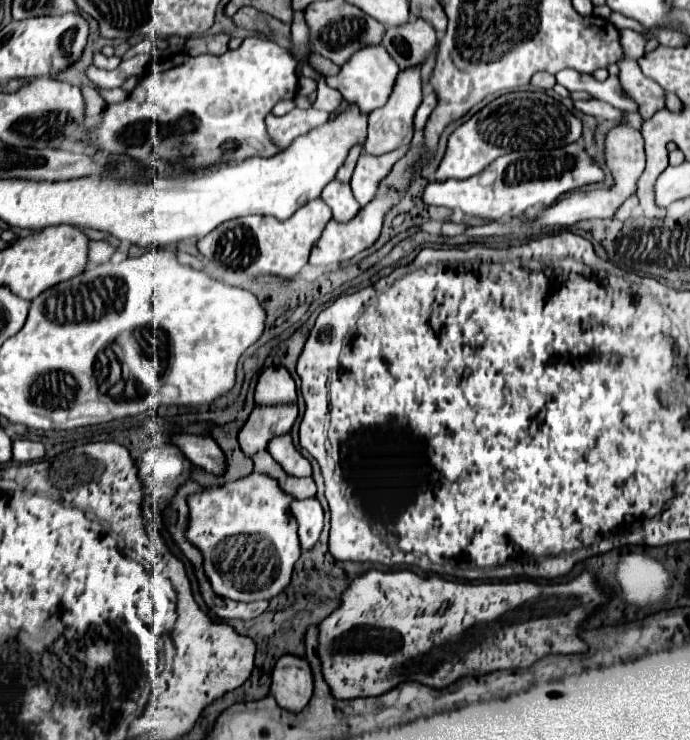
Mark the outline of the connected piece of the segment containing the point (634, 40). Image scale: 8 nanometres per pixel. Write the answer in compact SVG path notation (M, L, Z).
M621 30L621 44L623 44L627 60L641 58L645 52L645 42L647 40L643 38L643 34L637 34L633 30Z

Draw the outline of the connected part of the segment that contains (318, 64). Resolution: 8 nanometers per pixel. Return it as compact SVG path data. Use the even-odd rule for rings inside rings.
M313 52L313 56L311 56L311 64L313 64L313 68L317 68L323 76L333 76L333 74L339 72L339 66L337 66L337 64L333 64L331 60L323 58L323 56L317 54L317 52Z

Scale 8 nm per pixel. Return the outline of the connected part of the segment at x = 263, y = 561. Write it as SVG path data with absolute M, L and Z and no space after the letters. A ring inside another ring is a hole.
M251 472L235 482L205 488L195 496L189 496L189 524L185 536L195 548L203 552L203 570L207 572L215 594L239 602L271 600L289 584L293 566L301 554L297 538L297 520L295 516L291 516L289 508L291 502L293 498L279 488L277 480L271 480L271 476L263 476L259 472Z

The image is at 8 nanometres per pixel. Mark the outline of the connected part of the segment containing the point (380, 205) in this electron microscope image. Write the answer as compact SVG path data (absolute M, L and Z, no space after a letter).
M389 188L381 194L377 194L365 208L361 208L357 212L355 218L351 218L347 224L339 224L335 222L333 218L329 220L329 224L325 226L323 230L323 236L317 240L317 244L313 246L311 250L311 256L309 256L309 264L315 264L315 266L329 266L329 264L335 264L335 262L343 262L343 260L349 260L353 258L355 254L367 250L369 246L373 246L373 242L379 238L381 234L381 226L383 226L383 218L385 214L395 206L395 202L399 202L401 194L399 190L395 188Z

